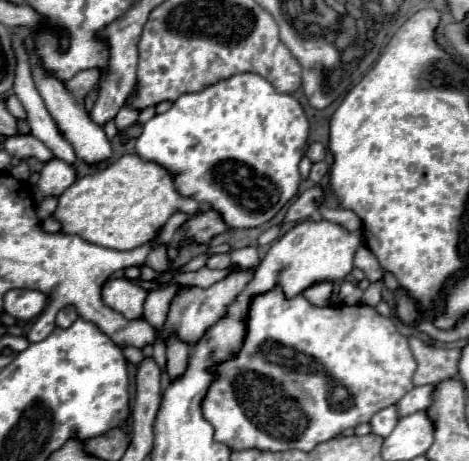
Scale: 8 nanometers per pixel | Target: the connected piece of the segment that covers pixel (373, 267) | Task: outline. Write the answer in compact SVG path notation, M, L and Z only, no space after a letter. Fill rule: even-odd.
M361 247L357 251L357 255L355 255L355 267L359 267L371 283L377 283L381 279L381 265L379 265L377 257L367 247Z

